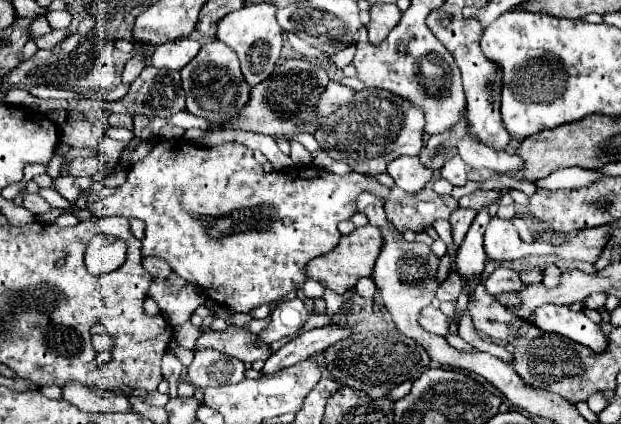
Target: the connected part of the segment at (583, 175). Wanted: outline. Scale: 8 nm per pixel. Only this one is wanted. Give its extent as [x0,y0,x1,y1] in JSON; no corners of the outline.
[538,167,602,189]

